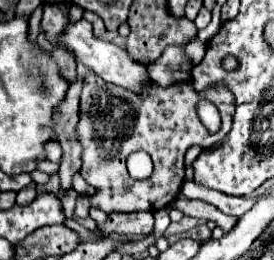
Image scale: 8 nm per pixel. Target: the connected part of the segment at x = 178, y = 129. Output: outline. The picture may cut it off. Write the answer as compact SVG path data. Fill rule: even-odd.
M89 73L83 81L81 93L81 121L77 127L77 137L83 145L83 167L81 175L89 185L95 185L97 193L89 195L91 207L105 213L113 211L157 211L169 207L181 191L183 185L183 157L191 145L205 145L205 149L215 147L231 131L233 125L233 93L227 87L213 85L207 95L197 93L191 83L177 83L167 89L153 85L151 93L135 95L123 87L105 83L99 75ZM199 99L209 99L221 113L223 125L219 133L211 135L199 121L195 105ZM133 151L147 151L153 159L153 175L143 181L131 179L125 161Z

